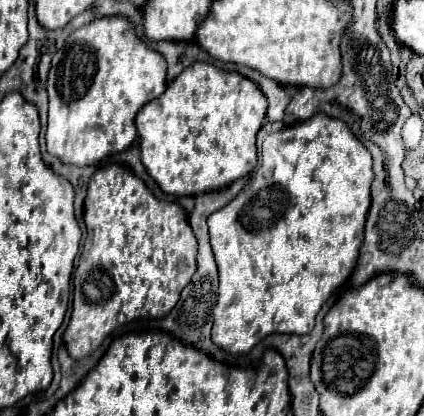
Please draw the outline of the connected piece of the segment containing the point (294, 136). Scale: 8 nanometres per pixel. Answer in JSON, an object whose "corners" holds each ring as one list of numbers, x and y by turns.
{"corners":[[317,112,311,118,307,118,305,122,287,126,279,132,269,134,263,140,263,160,257,166,257,170,251,174,251,178,247,180,247,184,243,186,243,190,221,210,213,212,207,218,209,224,209,234,211,234,211,246,213,246,213,254,215,254,215,262,219,266,219,298,217,304,213,308,213,342,229,352,229,354,245,354,249,352,255,344,259,344,267,334,273,332,281,332,281,334,309,334,315,326,315,316,321,310,321,306,329,300,329,296,333,294,333,290,337,286,341,286,351,272,357,266,357,258,359,258,359,248,363,244,363,228,365,228,365,220,367,220,367,210,371,204,369,198,369,186,373,182,373,166,371,166,371,154,369,150,351,134,349,126,339,120,339,118,331,118,325,112]]}

